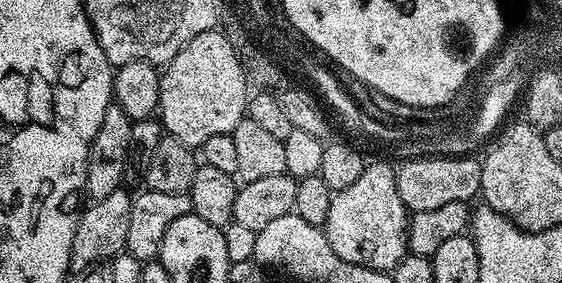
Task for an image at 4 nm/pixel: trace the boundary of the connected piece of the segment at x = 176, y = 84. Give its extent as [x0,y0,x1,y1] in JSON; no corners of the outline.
[158,31,250,150]

